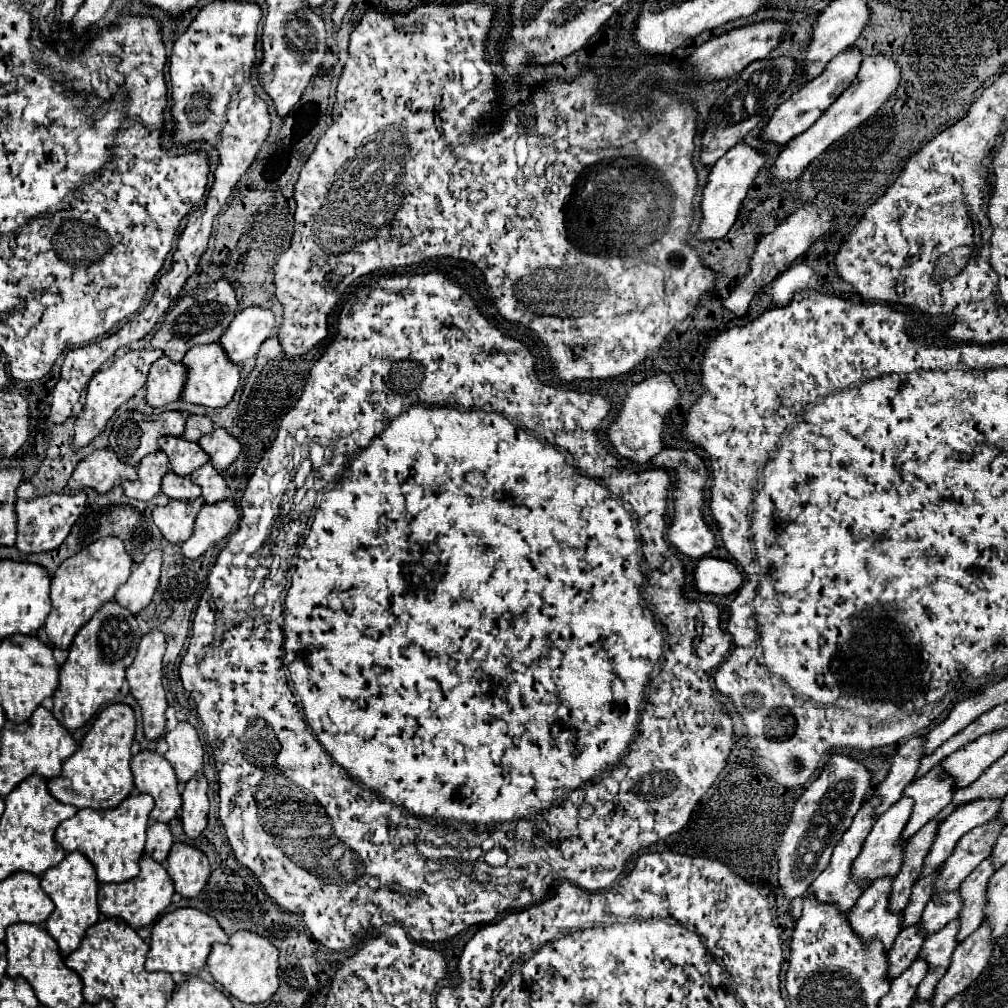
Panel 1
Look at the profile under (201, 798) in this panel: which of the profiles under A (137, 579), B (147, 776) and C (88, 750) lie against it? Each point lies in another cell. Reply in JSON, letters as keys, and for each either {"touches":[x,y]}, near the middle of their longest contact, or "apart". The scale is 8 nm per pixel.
{"A":"apart","B":{"touches":[181,796]},"C":"apart"}

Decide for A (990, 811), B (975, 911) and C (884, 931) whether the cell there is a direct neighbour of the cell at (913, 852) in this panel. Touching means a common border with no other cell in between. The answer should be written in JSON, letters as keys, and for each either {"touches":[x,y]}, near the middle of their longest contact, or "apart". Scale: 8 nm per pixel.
{"A":{"touches":[930,850]},"B":"apart","C":{"touches":[891,898]}}

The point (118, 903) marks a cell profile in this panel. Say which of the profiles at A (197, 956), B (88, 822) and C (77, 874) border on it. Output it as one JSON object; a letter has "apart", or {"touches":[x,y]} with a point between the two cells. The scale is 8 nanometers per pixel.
{"A":{"touches":[156,919]},"B":{"touches":[129,878]},"C":{"touches":[97,901]}}

